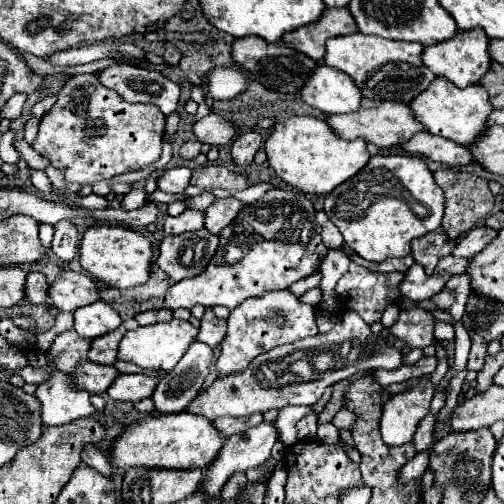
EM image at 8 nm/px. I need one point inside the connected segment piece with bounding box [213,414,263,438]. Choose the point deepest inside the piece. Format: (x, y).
(228, 426)

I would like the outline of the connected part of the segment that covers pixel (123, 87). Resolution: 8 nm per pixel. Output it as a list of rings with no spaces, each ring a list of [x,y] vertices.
[[[117,64],[99,72],[99,80],[127,102],[155,104],[165,116],[177,110],[179,86],[161,72],[151,72],[131,64]]]

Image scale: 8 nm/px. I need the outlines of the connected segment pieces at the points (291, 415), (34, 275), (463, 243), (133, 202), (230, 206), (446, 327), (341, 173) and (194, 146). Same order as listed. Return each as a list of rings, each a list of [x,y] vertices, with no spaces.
[[[287,406],[283,410],[279,410],[279,416],[277,420],[273,422],[273,426],[277,428],[277,434],[279,434],[279,440],[285,444],[285,446],[293,446],[297,442],[297,428],[295,424],[305,416],[309,414],[313,408],[311,406]]]
[[[29,272],[27,274],[27,284],[25,284],[25,294],[27,294],[27,300],[31,304],[43,304],[47,302],[47,288],[49,288],[49,282],[45,278],[45,274],[41,272]]]
[[[477,226],[473,228],[471,232],[467,232],[459,242],[457,246],[453,248],[453,256],[459,256],[459,258],[473,258],[477,252],[481,252],[493,238],[497,236],[495,230],[487,228],[487,226]]]
[[[131,190],[123,196],[123,202],[121,202],[121,208],[123,210],[133,210],[133,208],[139,208],[145,204],[145,190]]]
[[[221,198],[221,200],[215,200],[205,210],[205,228],[211,234],[219,234],[225,226],[229,226],[235,220],[235,216],[241,212],[243,206],[245,206],[245,202],[241,202],[237,198]]]
[[[435,320],[433,334],[435,334],[435,340],[453,340],[453,326],[447,322]]]
[[[289,116],[277,120],[265,142],[265,152],[275,174],[305,194],[329,194],[335,186],[357,174],[369,160],[363,140],[349,142],[339,138],[327,120],[317,116]]]
[[[191,140],[191,142],[185,142],[179,150],[179,156],[185,158],[185,160],[193,160],[197,154],[201,152],[201,142],[199,140]]]

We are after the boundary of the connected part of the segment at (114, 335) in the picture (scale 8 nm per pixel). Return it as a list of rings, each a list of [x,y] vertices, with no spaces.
[[[123,324],[115,332],[109,332],[107,336],[95,338],[91,342],[87,360],[95,362],[95,364],[115,364],[115,360],[117,360],[117,346],[119,346],[119,342],[121,342],[121,338],[123,338],[125,332],[127,332],[127,328]]]

